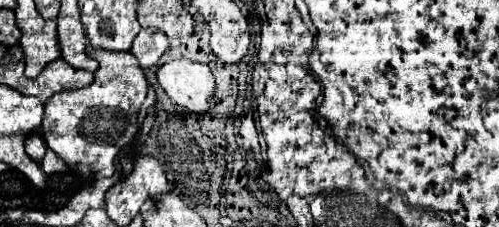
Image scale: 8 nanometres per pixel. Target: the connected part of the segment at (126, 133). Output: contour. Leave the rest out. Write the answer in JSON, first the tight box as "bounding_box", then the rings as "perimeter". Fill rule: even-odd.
{"bounding_box":[42,47,148,179],"perimeter":[[[86,47],[88,55],[94,57],[100,67],[94,73],[94,81],[84,87],[84,89],[70,89],[70,91],[62,91],[56,93],[54,97],[50,97],[50,103],[44,105],[44,121],[42,121],[42,131],[44,131],[44,139],[48,143],[48,147],[74,171],[78,171],[80,175],[84,175],[86,179],[104,179],[104,177],[112,177],[114,173],[114,157],[122,151],[124,145],[128,145],[136,131],[138,131],[138,123],[136,123],[136,115],[140,105],[146,99],[146,91],[148,91],[148,83],[144,79],[144,73],[138,65],[138,59],[132,53],[110,53],[108,49],[94,49],[94,47]]]}

